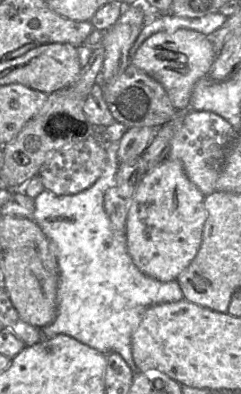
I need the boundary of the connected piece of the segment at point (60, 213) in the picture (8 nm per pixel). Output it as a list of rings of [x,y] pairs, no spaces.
[[[112,136],[105,143],[107,163],[91,187],[74,195],[56,195],[45,189],[34,198],[35,210],[32,219],[53,244],[59,266],[57,315],[52,323],[41,329],[43,337],[51,338],[58,334],[66,334],[105,355],[118,353],[135,375],[140,371],[132,355],[132,335],[146,310],[153,305],[183,300],[184,295],[177,280],[161,282],[145,275],[136,267],[128,253],[126,234],[113,228],[105,212],[104,196],[114,185],[121,164],[117,157],[118,141],[119,136]]]

